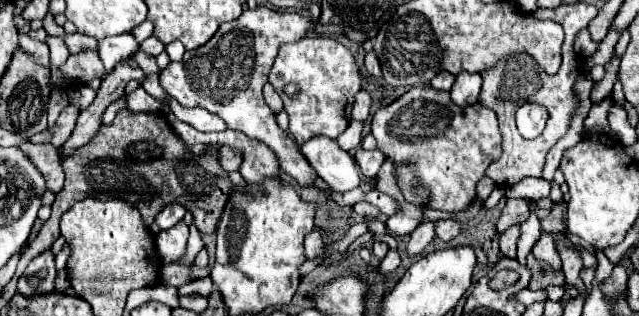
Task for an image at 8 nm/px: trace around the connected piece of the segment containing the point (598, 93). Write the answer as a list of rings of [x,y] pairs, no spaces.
[[[612,57],[610,63],[606,63],[606,75],[604,75],[604,79],[598,81],[598,83],[594,83],[594,87],[592,87],[592,93],[590,93],[592,103],[602,103],[602,99],[612,91],[612,85],[614,85],[616,73],[618,73],[618,65],[620,65],[620,61],[616,57]]]

